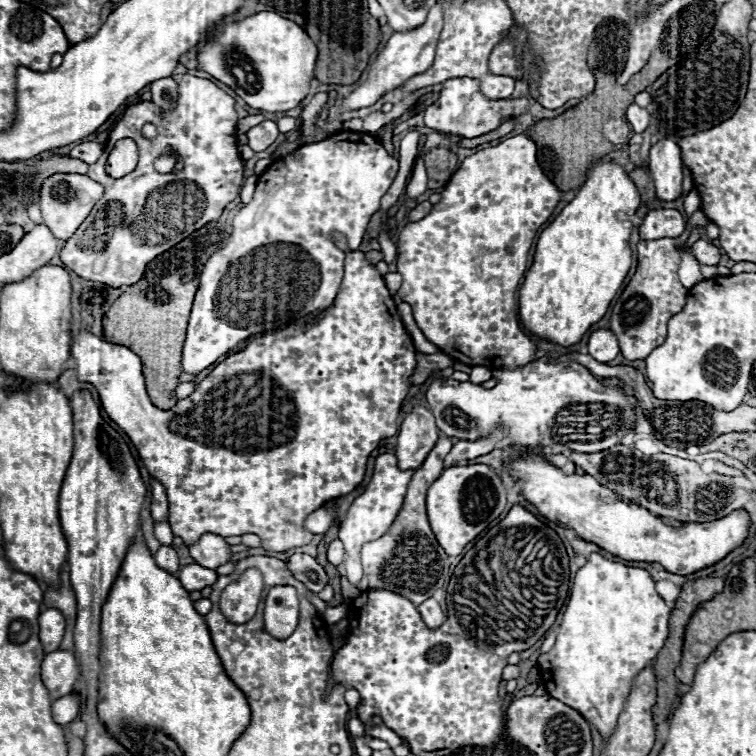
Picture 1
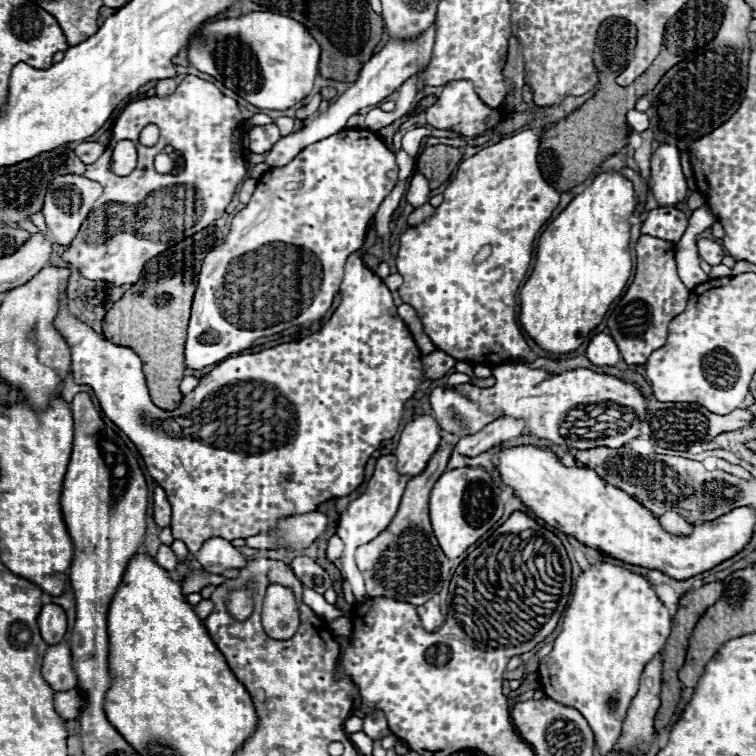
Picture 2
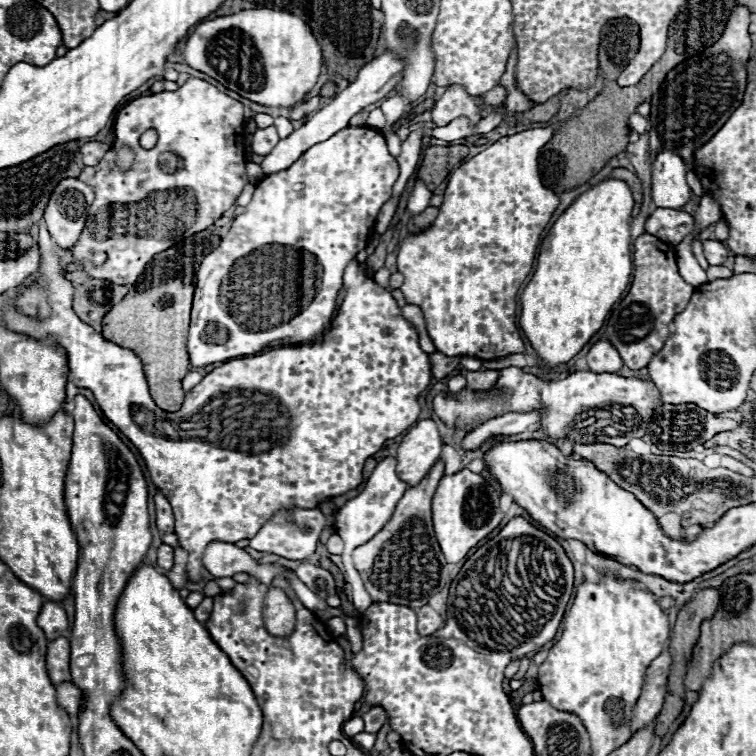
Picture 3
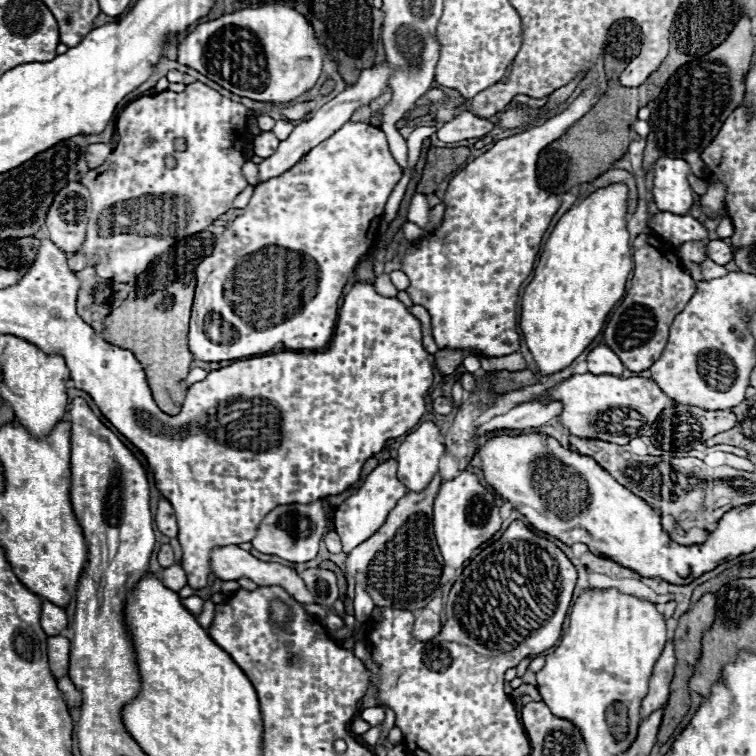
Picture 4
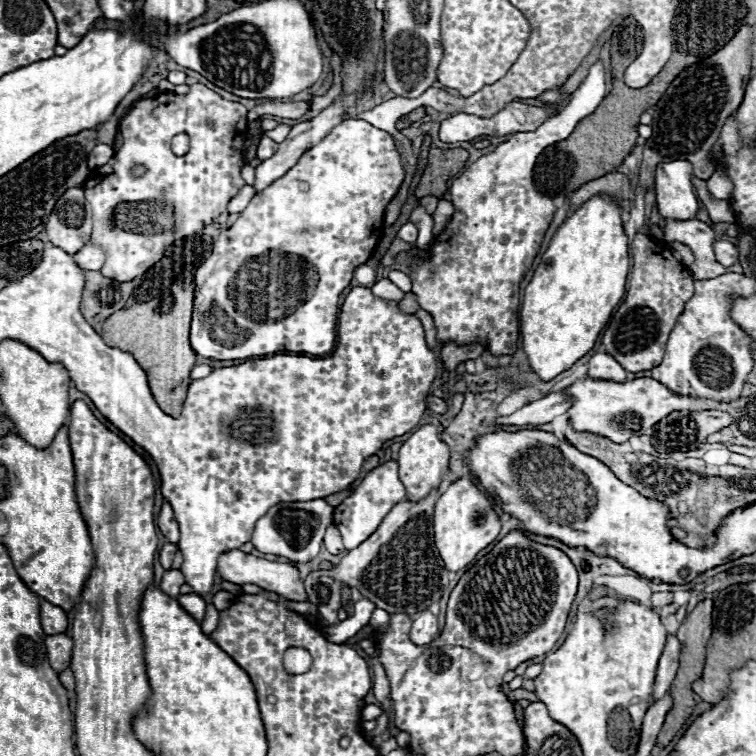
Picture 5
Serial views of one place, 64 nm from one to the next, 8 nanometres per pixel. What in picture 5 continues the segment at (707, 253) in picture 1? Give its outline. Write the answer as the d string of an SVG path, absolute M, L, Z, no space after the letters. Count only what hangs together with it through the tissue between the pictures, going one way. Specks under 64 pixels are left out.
M718 240L714 244L714 254L716 254L716 260L726 268L732 264L738 264L738 248L736 248L736 244L732 244L728 240Z

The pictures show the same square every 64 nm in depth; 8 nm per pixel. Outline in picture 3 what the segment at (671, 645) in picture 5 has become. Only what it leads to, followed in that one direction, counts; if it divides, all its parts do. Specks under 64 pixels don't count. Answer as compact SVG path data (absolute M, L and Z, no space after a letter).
M668 648L650 664L644 678L644 690L634 708L634 720L632 720L634 732L648 726L652 718L660 712L660 706L664 704L670 664L672 664L672 656L668 654Z

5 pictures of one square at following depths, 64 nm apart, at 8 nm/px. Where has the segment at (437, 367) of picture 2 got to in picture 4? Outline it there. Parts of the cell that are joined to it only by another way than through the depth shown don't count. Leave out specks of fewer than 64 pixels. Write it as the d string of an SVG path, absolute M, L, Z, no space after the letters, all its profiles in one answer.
M438 350L436 354L436 362L438 362L438 372L440 374L452 374L466 356L476 356L476 352L472 350Z

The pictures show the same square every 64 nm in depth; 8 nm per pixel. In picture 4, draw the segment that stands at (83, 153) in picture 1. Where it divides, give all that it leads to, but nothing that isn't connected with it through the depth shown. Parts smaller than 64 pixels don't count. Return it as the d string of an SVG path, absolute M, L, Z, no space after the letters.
M90 144L86 150L86 162L88 168L98 168L104 164L104 160L110 156L112 148L108 144Z

